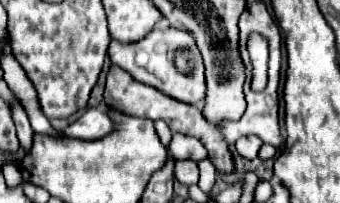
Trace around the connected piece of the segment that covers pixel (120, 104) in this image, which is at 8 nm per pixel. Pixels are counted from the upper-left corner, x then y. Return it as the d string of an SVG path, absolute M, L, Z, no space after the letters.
M114 67L108 75L108 81L106 81L106 91L104 91L104 101L108 105L114 105L116 109L120 109L122 113L128 113L128 115L134 115L134 117L144 117L144 119L152 119L152 121L166 121L168 127L176 133L188 133L192 137L196 137L206 149L208 149L208 159L214 163L216 171L222 175L222 165L234 165L234 157L232 157L232 151L228 149L228 143L224 141L222 133L216 129L216 125L208 123L202 115L202 109L198 109L196 105L190 105L190 103L182 103L182 101L176 101L168 95L164 95L162 91L154 89L154 87L148 87L140 81L136 81L130 73L124 73L124 69L118 69Z

